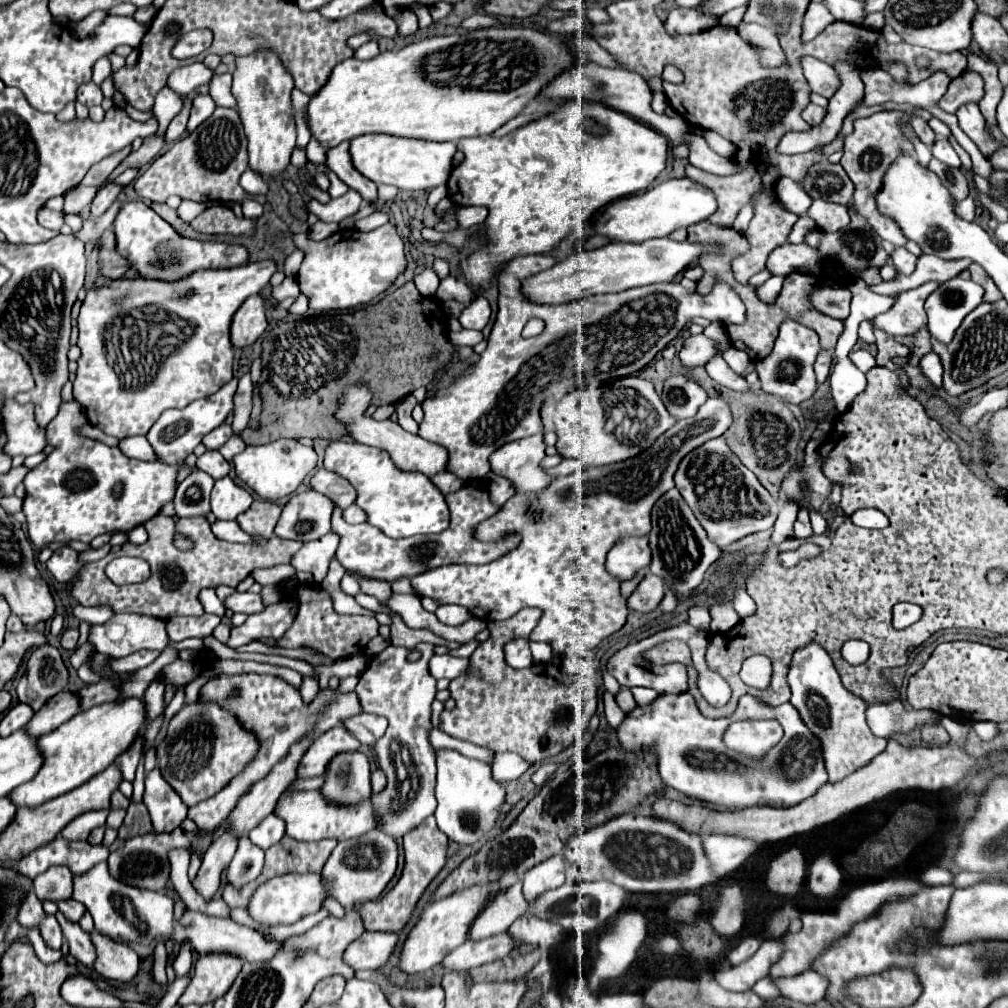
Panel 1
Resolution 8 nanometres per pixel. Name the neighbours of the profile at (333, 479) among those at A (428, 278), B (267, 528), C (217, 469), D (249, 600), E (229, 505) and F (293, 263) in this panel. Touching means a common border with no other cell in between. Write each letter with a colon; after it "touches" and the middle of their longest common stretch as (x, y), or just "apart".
A: apart
B: apart
C: apart
D: apart
E: apart
F: apart

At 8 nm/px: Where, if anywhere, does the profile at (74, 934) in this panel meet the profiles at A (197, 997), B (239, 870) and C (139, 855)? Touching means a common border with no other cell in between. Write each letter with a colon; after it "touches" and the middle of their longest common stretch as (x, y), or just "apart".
A: apart
B: apart
C: apart

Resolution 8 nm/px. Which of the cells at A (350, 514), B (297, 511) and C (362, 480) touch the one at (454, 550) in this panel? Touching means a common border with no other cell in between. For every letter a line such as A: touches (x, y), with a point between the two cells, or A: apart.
A: touches (348, 521)
B: touches (331, 517)
C: touches (417, 534)

